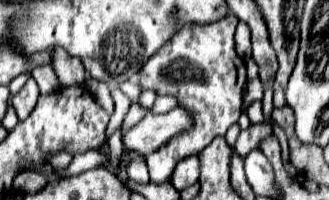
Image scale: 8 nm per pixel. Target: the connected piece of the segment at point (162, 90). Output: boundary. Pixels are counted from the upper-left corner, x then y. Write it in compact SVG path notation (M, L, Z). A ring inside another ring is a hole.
M227 18L207 26L183 26L147 64L141 66L139 86L141 90L153 90L157 96L173 96L181 108L193 114L189 130L179 132L163 144L157 152L149 154L149 178L155 184L167 182L175 164L191 154L199 154L215 136L225 136L241 116L241 94L245 86L245 62L235 52L235 28L237 18Z

